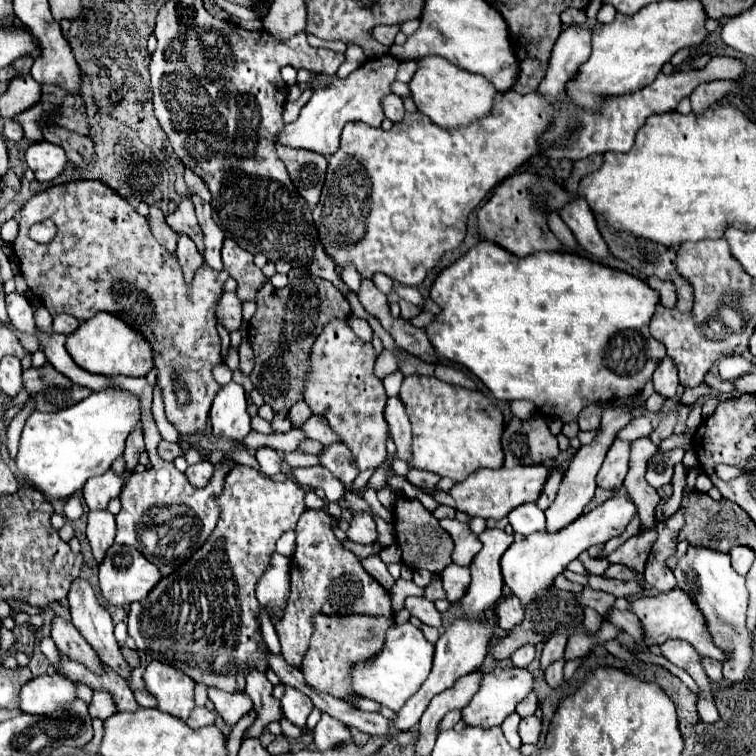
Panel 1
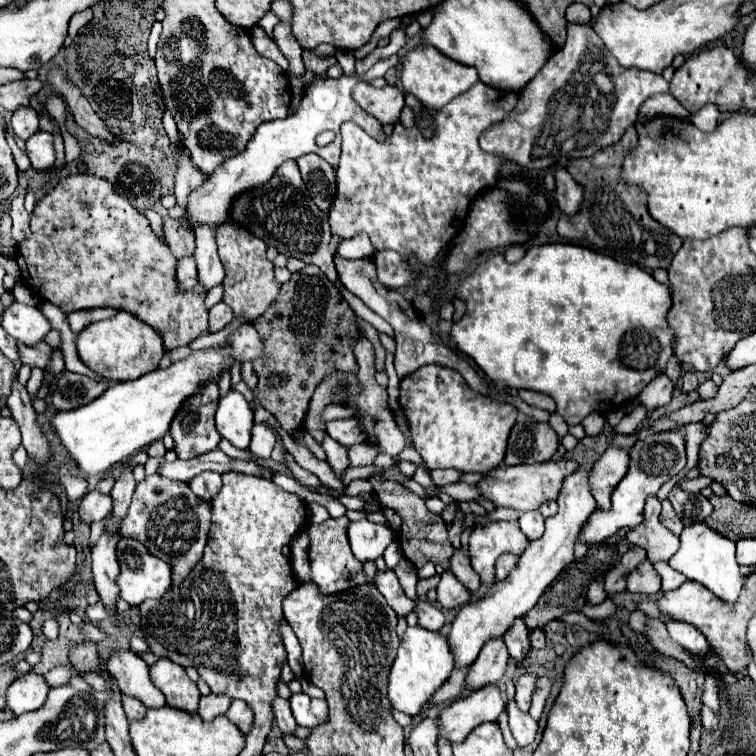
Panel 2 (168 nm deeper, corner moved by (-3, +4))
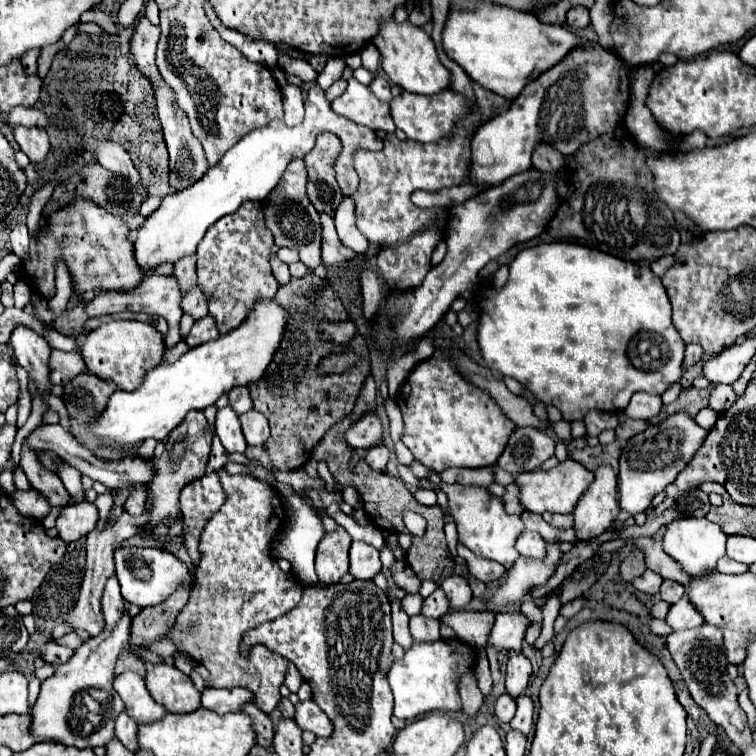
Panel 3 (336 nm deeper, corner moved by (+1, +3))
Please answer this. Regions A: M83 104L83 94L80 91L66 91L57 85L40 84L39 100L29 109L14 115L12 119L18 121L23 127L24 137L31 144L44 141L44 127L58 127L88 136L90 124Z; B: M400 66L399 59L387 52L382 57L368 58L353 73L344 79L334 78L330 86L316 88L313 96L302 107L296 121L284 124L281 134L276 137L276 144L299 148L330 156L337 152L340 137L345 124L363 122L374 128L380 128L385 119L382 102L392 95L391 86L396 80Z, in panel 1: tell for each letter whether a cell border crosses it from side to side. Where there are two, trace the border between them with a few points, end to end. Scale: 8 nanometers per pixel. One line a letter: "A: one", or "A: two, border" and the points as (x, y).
A: one
B: one

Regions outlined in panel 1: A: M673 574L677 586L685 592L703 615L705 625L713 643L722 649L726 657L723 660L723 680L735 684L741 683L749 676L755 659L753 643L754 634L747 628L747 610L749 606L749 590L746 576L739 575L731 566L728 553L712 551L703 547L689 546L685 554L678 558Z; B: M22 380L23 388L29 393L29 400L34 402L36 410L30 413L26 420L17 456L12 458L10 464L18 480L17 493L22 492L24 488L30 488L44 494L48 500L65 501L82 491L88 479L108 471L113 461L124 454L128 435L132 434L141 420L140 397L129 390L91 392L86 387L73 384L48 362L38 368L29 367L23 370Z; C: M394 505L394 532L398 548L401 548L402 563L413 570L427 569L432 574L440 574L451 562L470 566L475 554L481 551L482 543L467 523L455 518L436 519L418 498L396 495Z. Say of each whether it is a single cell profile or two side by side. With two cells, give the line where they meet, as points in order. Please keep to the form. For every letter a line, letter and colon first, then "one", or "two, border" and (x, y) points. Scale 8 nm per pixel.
A: one
B: two, border (92, 392), (71, 406), (60, 410), (36, 410)
C: two, border (439, 520), (438, 523), (453, 542), (452, 561)

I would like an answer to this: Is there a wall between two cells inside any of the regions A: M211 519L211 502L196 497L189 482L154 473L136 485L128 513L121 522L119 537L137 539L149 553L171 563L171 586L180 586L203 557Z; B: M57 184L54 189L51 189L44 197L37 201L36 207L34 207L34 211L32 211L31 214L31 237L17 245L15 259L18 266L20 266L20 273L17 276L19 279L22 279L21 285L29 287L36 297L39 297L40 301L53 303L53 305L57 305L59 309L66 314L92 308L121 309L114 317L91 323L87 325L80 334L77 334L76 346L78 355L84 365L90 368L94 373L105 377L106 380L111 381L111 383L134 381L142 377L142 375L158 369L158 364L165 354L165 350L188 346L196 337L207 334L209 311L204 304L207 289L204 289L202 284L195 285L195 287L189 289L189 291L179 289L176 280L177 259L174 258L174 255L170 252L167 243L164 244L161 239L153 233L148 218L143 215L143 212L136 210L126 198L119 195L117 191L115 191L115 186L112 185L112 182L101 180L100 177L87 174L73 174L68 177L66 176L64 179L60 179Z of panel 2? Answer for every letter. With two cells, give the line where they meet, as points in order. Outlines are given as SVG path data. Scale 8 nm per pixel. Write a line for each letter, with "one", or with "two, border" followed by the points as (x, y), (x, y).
A: one
B: two, border (121, 310), (131, 312), (149, 324), (160, 335), (165, 349)

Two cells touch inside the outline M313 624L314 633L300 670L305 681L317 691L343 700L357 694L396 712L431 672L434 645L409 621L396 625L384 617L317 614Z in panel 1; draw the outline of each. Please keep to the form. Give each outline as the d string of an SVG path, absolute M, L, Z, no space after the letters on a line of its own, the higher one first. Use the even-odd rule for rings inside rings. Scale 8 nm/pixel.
M317 614L313 617L313 624L314 633L300 670L305 681L313 689L346 700L353 694L350 682L351 668L358 662L371 659L381 651L386 632L393 623L384 617L328 617L326 614Z
M409 621L402 625L393 623L386 632L381 651L371 659L358 662L351 668L350 682L353 694L386 705L394 712L401 709L401 706L420 689L432 669L434 645L423 635L421 629Z

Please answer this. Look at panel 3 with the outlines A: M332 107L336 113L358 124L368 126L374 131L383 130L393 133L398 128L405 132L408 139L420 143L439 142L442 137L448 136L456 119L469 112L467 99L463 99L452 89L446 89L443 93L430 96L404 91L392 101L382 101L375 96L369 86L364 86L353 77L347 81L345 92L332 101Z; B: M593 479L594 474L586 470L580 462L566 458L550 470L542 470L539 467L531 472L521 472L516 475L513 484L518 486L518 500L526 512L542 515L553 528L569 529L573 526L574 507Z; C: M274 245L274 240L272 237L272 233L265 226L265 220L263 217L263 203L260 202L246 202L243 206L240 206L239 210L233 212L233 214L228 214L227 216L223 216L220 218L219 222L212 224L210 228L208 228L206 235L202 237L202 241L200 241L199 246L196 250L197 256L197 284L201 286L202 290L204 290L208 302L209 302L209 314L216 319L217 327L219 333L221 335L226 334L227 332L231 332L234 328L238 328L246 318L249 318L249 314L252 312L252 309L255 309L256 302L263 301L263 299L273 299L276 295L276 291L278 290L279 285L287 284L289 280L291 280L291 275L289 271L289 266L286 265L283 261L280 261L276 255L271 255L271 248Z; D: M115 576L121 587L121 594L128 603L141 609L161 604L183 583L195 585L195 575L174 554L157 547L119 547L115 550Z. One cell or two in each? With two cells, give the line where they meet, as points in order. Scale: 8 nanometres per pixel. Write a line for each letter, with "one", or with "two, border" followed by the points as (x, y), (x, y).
A: two, border (390, 101), (391, 117), (397, 127)
B: two, border (572, 513), (543, 511), (540, 514)
C: two, border (271, 255), (268, 258), (270, 270), (272, 276), (279, 284)
D: one

